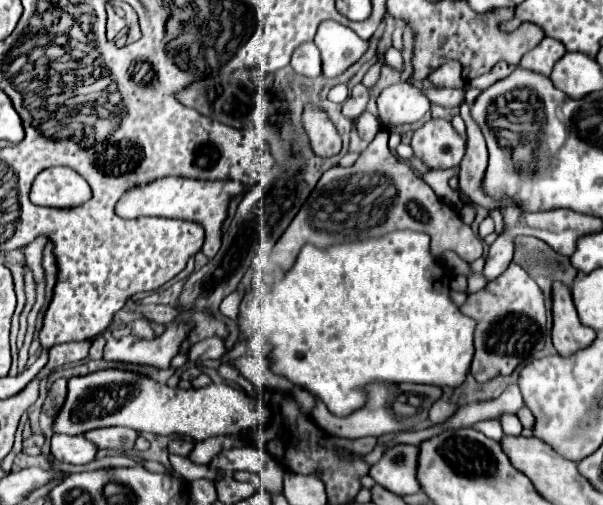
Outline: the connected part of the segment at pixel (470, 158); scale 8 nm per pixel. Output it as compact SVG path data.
M468 104L460 106L460 116L466 122L466 132L468 132L468 144L466 144L466 156L460 164L460 190L472 200L476 206L484 206L486 210L496 210L498 202L484 192L484 172L488 166L488 150L484 136L478 128L478 124L470 116Z

